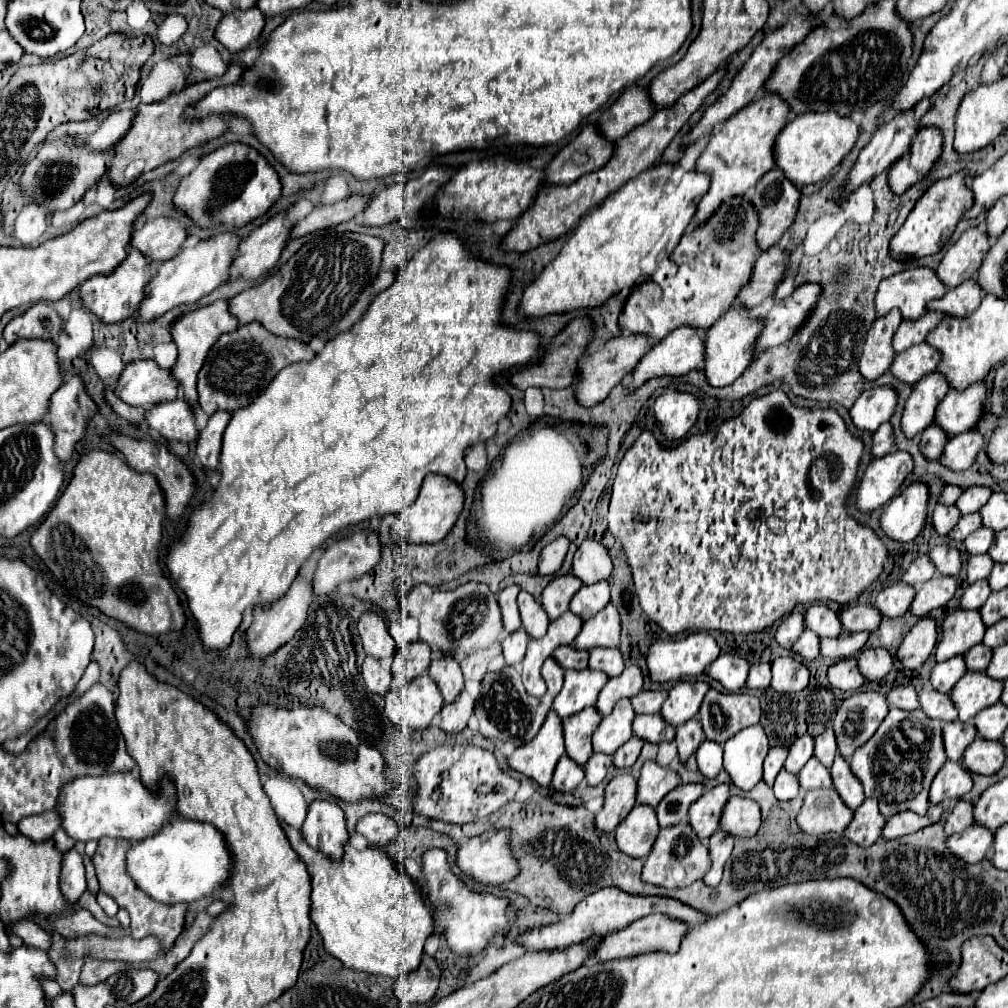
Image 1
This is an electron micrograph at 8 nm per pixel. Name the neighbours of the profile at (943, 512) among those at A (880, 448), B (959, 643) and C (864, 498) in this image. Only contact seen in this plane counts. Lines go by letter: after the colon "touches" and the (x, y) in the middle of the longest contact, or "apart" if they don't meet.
A: apart
B: apart
C: apart

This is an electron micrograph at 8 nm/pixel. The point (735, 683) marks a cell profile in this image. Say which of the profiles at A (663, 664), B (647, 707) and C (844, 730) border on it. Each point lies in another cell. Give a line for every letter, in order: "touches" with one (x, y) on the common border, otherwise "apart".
A: touches (712, 662)
B: apart
C: apart

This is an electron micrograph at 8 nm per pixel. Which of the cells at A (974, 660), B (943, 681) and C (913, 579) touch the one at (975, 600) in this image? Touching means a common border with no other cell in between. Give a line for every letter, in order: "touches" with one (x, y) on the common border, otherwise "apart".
A: apart
B: apart
C: apart

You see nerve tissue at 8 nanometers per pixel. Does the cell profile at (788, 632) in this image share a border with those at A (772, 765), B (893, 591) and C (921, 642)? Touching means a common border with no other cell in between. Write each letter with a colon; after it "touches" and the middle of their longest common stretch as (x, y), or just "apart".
A: apart
B: apart
C: apart

